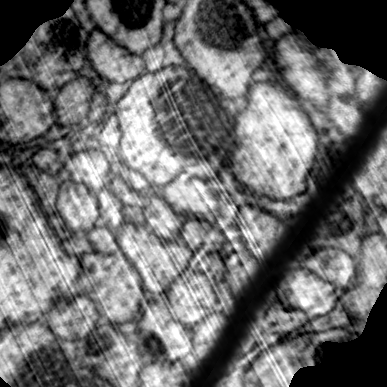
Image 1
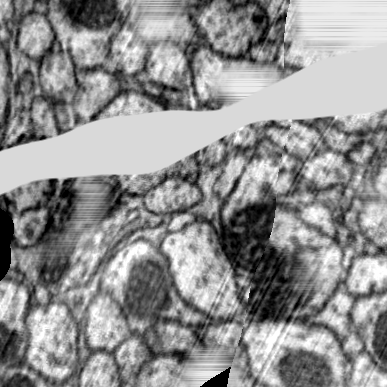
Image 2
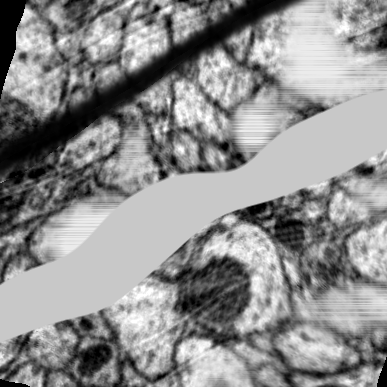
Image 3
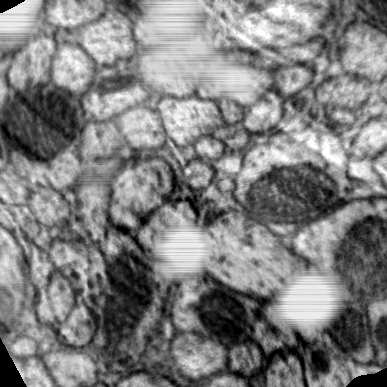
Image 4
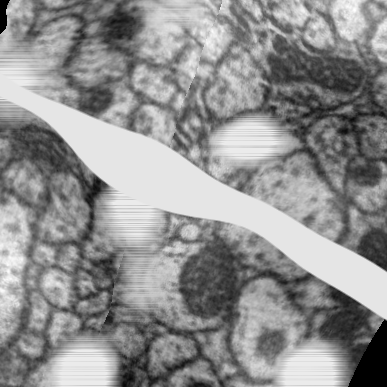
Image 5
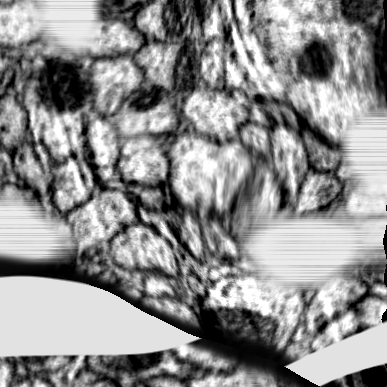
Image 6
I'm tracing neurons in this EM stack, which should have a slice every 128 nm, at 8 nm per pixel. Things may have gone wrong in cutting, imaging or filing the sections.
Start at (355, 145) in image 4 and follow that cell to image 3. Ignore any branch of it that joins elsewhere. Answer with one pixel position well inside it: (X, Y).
(313, 350)

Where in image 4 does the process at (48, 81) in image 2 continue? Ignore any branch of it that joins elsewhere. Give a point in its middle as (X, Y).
(50, 209)

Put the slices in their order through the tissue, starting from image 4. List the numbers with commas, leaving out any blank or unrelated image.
4, 1, 2, 6, 5, 3

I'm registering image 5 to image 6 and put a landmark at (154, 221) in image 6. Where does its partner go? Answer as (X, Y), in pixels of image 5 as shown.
(204, 140)

